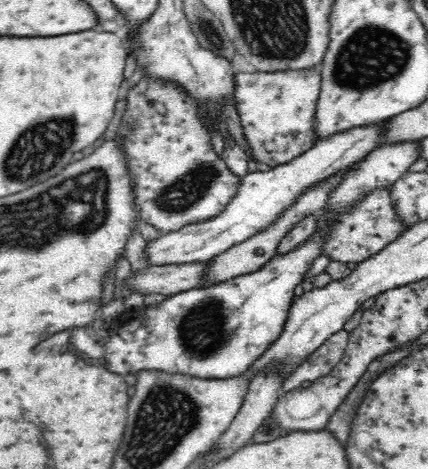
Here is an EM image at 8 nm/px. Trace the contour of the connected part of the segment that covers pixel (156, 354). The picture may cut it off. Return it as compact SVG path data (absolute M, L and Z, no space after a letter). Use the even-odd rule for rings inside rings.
M331 225L328 226L328 230L316 228L316 230L314 230L314 232L312 232L302 244L298 244L296 248L292 248L292 250L286 252L286 254L277 253L272 256L272 258L270 258L260 270L256 270L256 272L240 274L240 276L236 276L236 278L230 278L230 280L224 280L224 282L210 284L210 286L200 286L184 292L178 292L178 294L170 294L160 303L154 303L151 305L144 304L141 307L138 306L137 308L125 310L120 316L118 316L118 318L110 323L106 323L108 336L105 336L100 342L100 346L102 346L101 360L106 364L105 367L108 368L110 372L116 372L116 374L120 374L123 377L129 374L137 375L142 371L164 371L167 373L190 375L200 379L223 379L246 374L247 370L256 362L256 359L259 359L270 348L270 345L275 343L282 334L283 328L288 320L290 307L295 299L294 296L296 296L295 289L308 279L307 272L311 268L314 260L323 254L323 246L327 241L330 227Z

